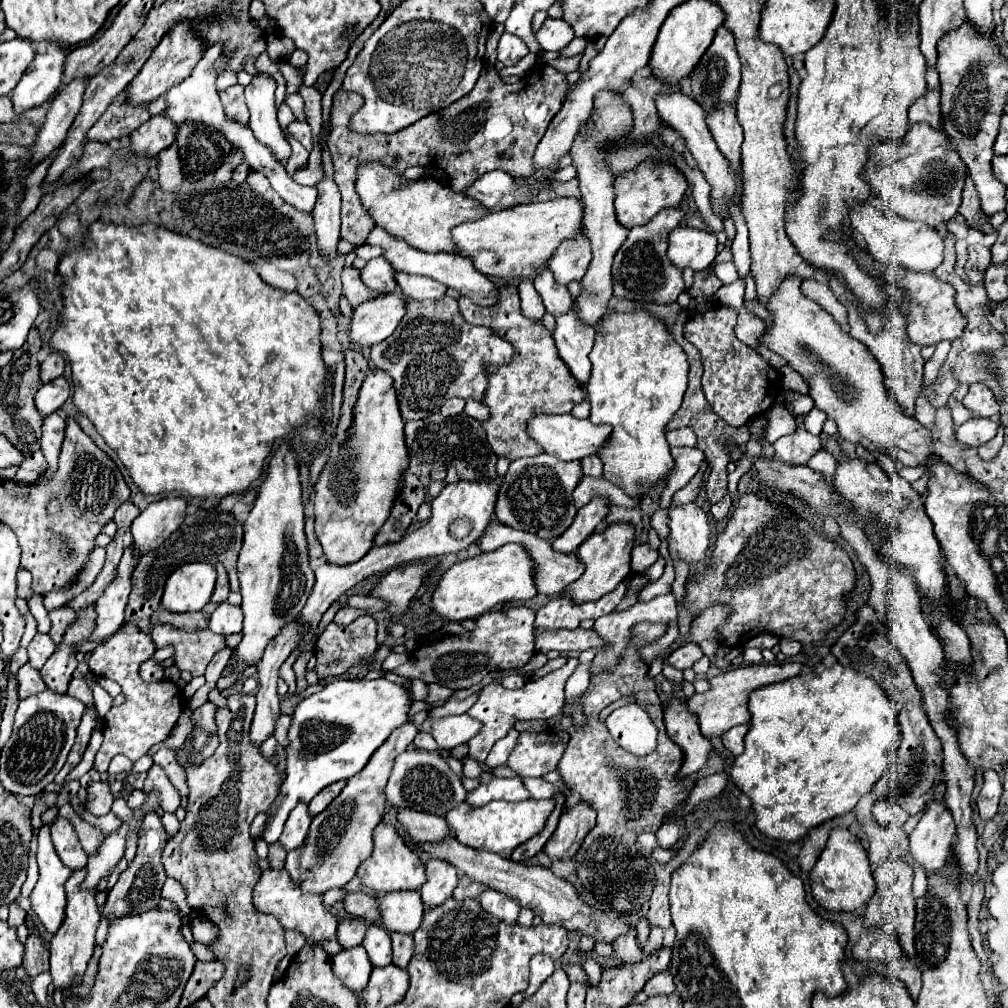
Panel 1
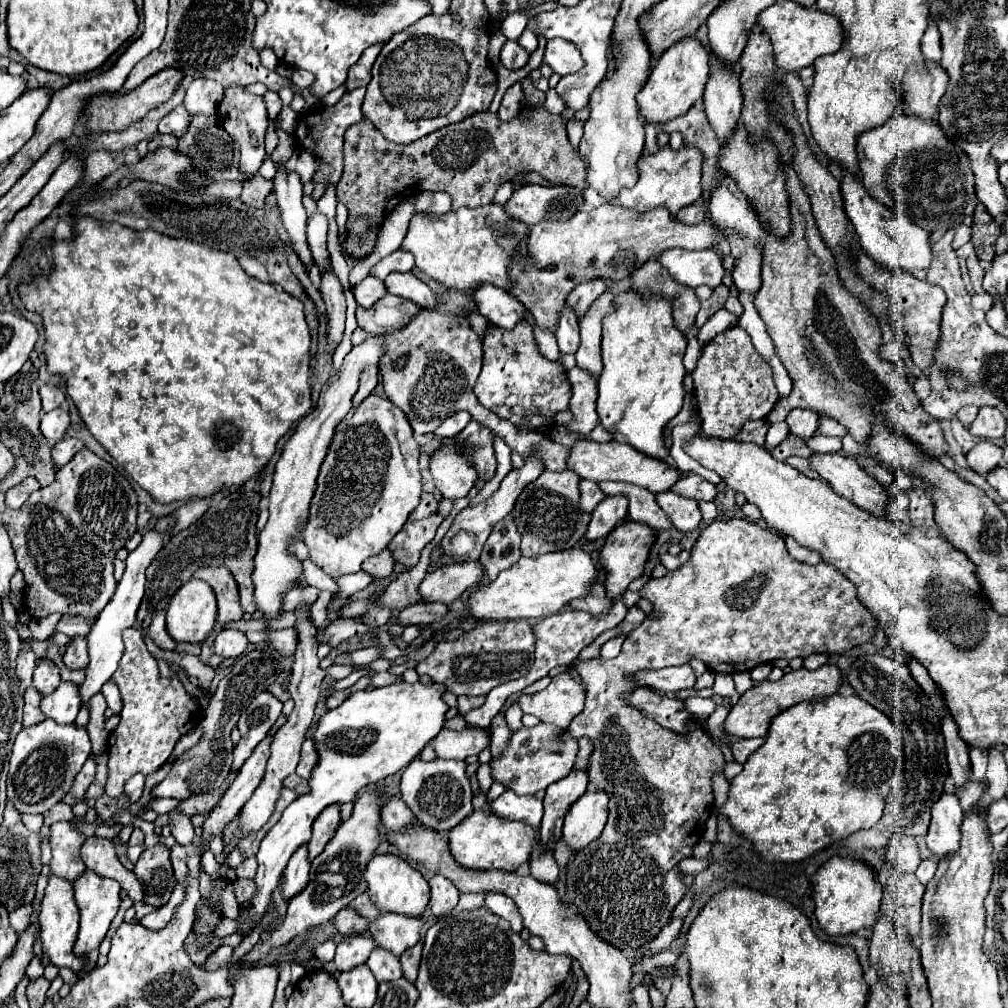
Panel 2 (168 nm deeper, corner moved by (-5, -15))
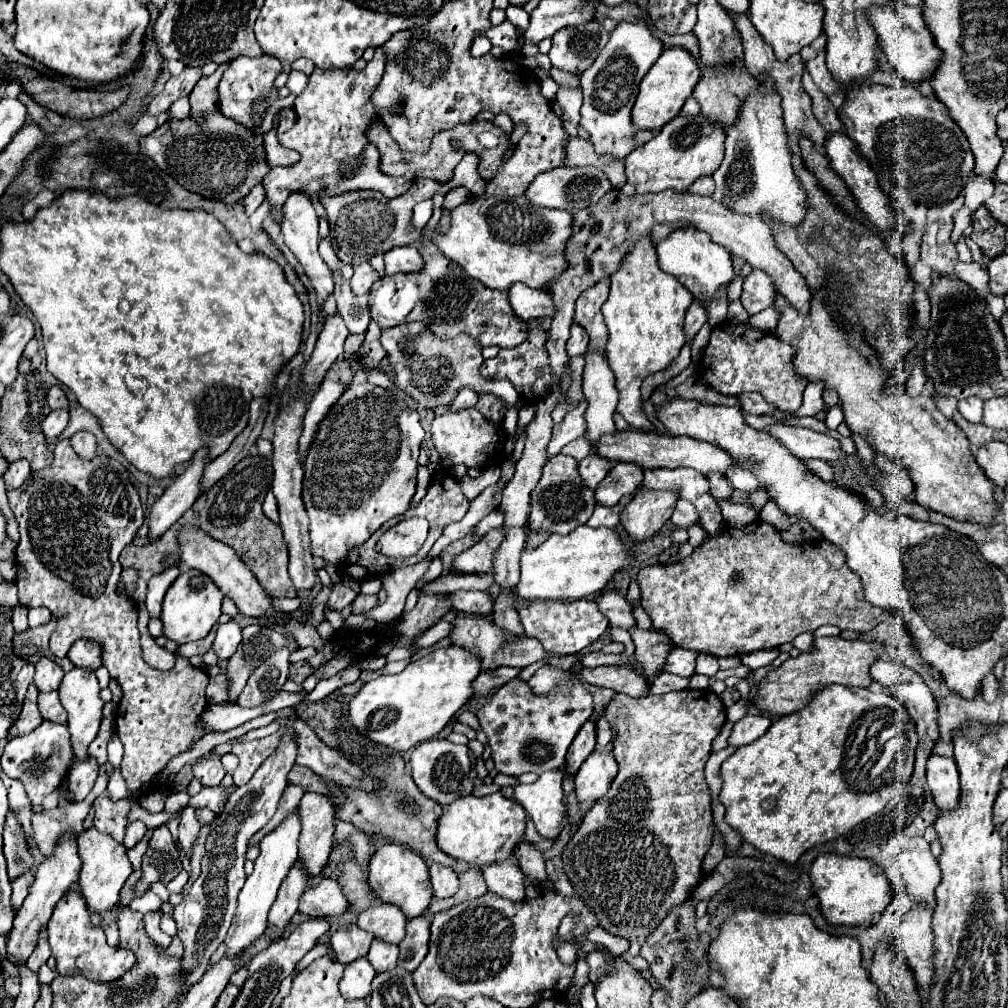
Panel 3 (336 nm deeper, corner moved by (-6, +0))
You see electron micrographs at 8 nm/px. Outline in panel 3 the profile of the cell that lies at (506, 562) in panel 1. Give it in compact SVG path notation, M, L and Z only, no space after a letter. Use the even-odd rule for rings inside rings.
M582 526L566 536L552 534L536 550L522 552L522 576L516 594L524 600L578 600L598 594L632 560L632 550L614 528Z

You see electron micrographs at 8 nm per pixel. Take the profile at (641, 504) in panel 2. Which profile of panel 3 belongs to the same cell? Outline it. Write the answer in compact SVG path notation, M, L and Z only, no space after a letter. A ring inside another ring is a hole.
M680 498L678 506L676 506L676 510L674 510L674 514L672 514L670 520L678 528L690 528L692 524L696 524L700 520L700 516L698 516L698 510L694 508L694 504L690 504L688 500Z

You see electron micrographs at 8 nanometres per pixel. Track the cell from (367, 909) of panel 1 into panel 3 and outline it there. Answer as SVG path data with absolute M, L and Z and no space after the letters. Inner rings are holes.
M322 878L316 886L308 886L300 896L298 912L314 918L334 918L348 910L348 900L344 898L336 880Z

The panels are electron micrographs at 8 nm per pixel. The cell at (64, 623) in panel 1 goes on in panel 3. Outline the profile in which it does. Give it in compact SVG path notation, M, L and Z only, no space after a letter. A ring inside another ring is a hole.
M76 640L68 652L68 658L74 662L78 668L88 668L88 670L98 670L102 666L100 658L100 644L92 640Z

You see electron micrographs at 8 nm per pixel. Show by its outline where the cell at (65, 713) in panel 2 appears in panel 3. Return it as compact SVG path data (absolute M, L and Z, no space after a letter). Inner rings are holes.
M48 692L48 694L38 694L38 708L44 720L56 722L56 724L66 724L66 710L60 704L58 692Z

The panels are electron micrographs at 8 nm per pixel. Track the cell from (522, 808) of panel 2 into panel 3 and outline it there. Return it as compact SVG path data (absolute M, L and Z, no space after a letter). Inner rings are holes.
M550 770L540 774L534 784L518 784L514 788L516 802L520 802L524 810L532 816L538 834L548 840L558 838L562 828L568 824L562 778L562 770Z

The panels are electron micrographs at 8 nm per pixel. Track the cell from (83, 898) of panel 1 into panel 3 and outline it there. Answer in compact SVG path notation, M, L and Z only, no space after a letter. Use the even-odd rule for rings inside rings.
M90 828L78 836L78 854L82 858L82 870L80 870L82 894L86 898L88 908L100 914L118 902L118 894L122 886L132 874L132 864L126 856L126 846L116 842L112 836L106 836L104 832Z

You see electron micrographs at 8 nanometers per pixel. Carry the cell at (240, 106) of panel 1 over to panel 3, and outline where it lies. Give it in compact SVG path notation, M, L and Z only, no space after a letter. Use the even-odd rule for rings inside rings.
M240 56L236 60L230 62L228 70L224 72L220 84L218 84L218 108L224 116L248 126L250 130L254 130L256 134L266 134L272 128L272 120L274 116L286 108L294 104L294 94L280 98L278 96L278 88L274 86L276 76L282 72L282 64L278 58L274 56L258 56L258 58L250 58L250 56Z

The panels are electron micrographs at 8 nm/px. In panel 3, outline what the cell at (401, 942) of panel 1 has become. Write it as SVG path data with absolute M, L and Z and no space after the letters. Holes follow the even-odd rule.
M424 916L412 918L406 924L404 940L398 944L400 948L398 966L406 968L406 972L414 972L428 952L428 940L430 940L430 920Z

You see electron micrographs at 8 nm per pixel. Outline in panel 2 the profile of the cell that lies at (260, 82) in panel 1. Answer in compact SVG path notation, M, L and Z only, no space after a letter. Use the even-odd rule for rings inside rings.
M275 163L277 173L273 177L275 183L275 195L277 205L281 209L281 221L291 237L295 253L301 257L301 261L309 267L311 265L311 251L307 245L307 233L305 233L305 207L301 203L303 197L303 183L297 171L289 171L285 163Z

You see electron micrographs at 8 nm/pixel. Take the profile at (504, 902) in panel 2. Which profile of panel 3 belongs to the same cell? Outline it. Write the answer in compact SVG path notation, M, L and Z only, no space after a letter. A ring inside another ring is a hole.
M512 860L490 864L482 872L490 892L514 902L524 900L524 874Z

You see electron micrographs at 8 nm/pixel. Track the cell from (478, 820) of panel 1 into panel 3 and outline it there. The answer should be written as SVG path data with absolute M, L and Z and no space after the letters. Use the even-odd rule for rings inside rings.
M500 792L480 798L470 794L458 798L454 804L450 804L450 808L442 812L442 816L438 818L436 844L450 858L482 868L506 860L512 854L520 836L524 836L524 828L526 810L516 800L510 800Z

